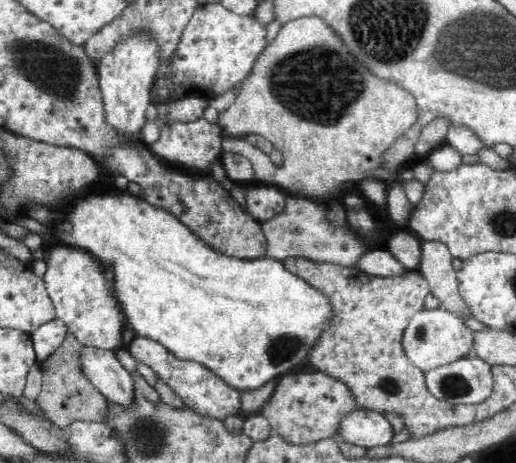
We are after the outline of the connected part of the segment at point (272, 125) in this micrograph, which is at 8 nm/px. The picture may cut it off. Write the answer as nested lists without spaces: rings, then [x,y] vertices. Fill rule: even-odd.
[[[305,16],[282,26],[274,41],[266,46],[265,50],[258,57],[258,60],[254,63],[253,69],[243,81],[239,95],[236,97],[233,105],[220,112],[218,124],[221,125],[223,136],[225,136],[222,142],[222,150],[236,152],[236,154],[245,156],[245,158],[251,162],[254,178],[266,181],[269,185],[274,185],[278,188],[297,191],[286,192],[290,196],[293,194],[293,196],[305,196],[318,201],[329,202],[335,199],[334,195],[340,192],[340,186],[343,183],[355,181],[364,184],[366,182],[364,176],[369,176],[369,173],[373,173],[373,176],[377,176],[377,172],[385,172],[385,168],[382,168],[384,164],[383,154],[385,150],[389,150],[389,148],[393,146],[393,143],[398,138],[401,138],[401,136],[405,134],[405,130],[411,128],[416,123],[418,111],[416,109],[416,104],[415,96],[411,95],[411,93],[395,85],[395,83],[391,83],[391,80],[383,80],[377,75],[371,74],[371,72],[365,70],[365,68],[349,54],[347,47],[343,46],[343,42],[337,38],[337,33],[331,30],[331,26],[327,25],[323,19],[319,19],[318,16]],[[249,134],[259,134],[263,136],[267,142],[272,142],[274,148],[283,154],[281,165],[275,165],[267,152],[258,149],[246,141],[245,138]]]

